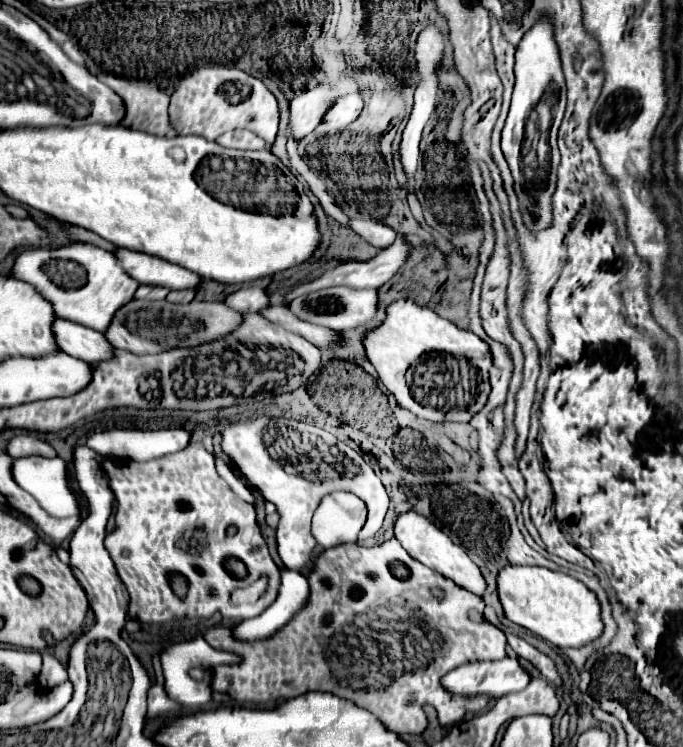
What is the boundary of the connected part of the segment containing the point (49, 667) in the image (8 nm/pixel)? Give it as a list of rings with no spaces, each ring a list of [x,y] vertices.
[[[43,652],[43,670],[39,676],[39,684],[45,688],[53,688],[65,680],[67,680],[65,666],[51,652]]]

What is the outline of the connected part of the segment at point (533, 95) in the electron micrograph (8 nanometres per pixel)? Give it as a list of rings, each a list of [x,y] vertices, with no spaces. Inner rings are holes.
[[[541,18],[533,26],[533,30],[529,30],[523,36],[521,44],[517,46],[517,54],[515,54],[515,58],[517,58],[517,62],[515,62],[515,90],[513,90],[509,116],[507,116],[503,132],[501,132],[501,150],[503,150],[503,156],[505,156],[505,160],[509,164],[509,170],[511,170],[511,176],[513,176],[513,190],[517,194],[525,226],[531,224],[529,214],[527,214],[529,198],[527,198],[527,194],[521,192],[521,184],[525,182],[523,172],[521,172],[521,144],[523,144],[523,138],[525,138],[525,124],[529,120],[531,110],[537,104],[545,102],[549,92],[553,92],[553,96],[557,100],[557,104],[553,108],[553,122],[561,122],[563,112],[565,112],[565,100],[567,100],[567,96],[565,96],[565,78],[563,78],[563,72],[561,72],[561,62],[559,62],[559,56],[557,56],[557,44],[553,40],[551,30],[553,30],[551,22],[547,18]]]

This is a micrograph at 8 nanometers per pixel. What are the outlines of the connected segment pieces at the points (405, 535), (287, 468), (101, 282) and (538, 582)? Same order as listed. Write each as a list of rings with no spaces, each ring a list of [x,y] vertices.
[[[415,510],[405,512],[397,524],[395,524],[395,538],[401,542],[401,546],[407,550],[407,554],[411,558],[415,558],[417,562],[425,564],[427,568],[433,568],[435,572],[443,574],[445,578],[453,580],[459,588],[465,588],[477,596],[483,594],[485,590],[485,580],[479,572],[479,568],[471,562],[471,558],[465,554],[463,546],[455,544],[447,534],[443,534],[433,522],[429,522],[427,518],[419,516]]]
[[[261,416],[227,426],[221,432],[221,450],[231,458],[247,484],[257,488],[263,500],[277,506],[277,552],[287,568],[299,570],[309,562],[315,548],[315,540],[311,536],[311,516],[321,502],[321,496],[327,496],[329,492],[345,490],[367,504],[369,514],[359,540],[373,538],[381,530],[385,512],[391,504],[385,486],[369,464],[333,434],[299,420]]]
[[[79,242],[57,248],[39,246],[21,250],[9,276],[31,284],[51,304],[57,318],[77,322],[97,332],[105,332],[113,312],[121,308],[121,304],[127,304],[139,286],[127,272],[123,272],[121,264],[111,252]]]
[[[505,566],[497,574],[497,594],[503,612],[511,622],[539,634],[557,648],[579,648],[599,638],[603,632],[597,596],[585,588],[585,584],[563,572],[539,566]]]

